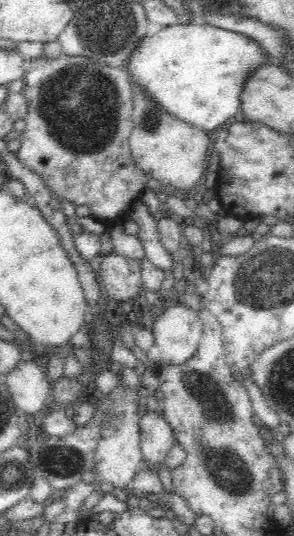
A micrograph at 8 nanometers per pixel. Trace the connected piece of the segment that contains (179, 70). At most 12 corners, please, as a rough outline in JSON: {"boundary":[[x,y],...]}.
{"boundary":[[203,22],[145,36],[127,70],[213,130],[239,118],[259,41]]}

